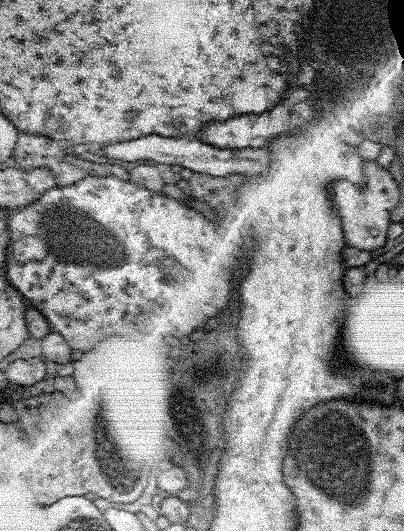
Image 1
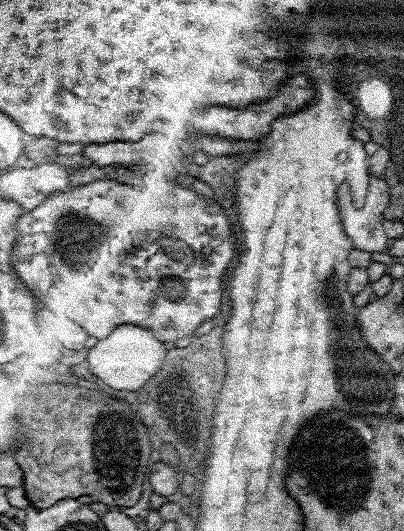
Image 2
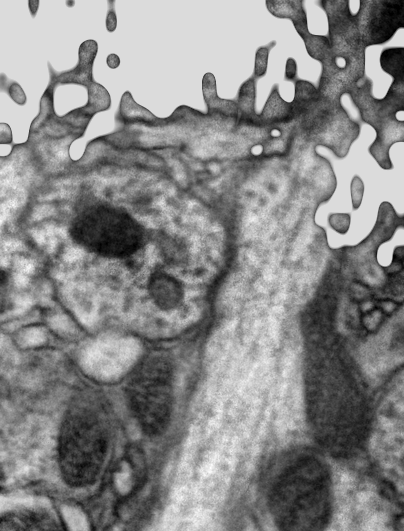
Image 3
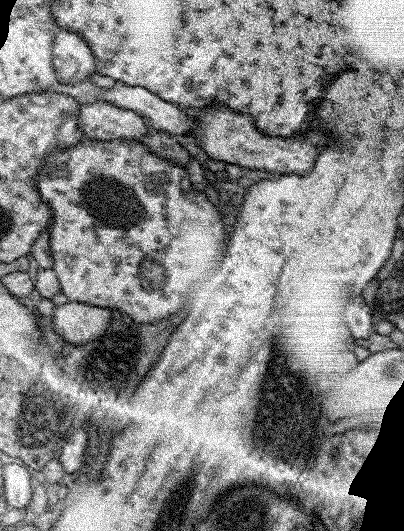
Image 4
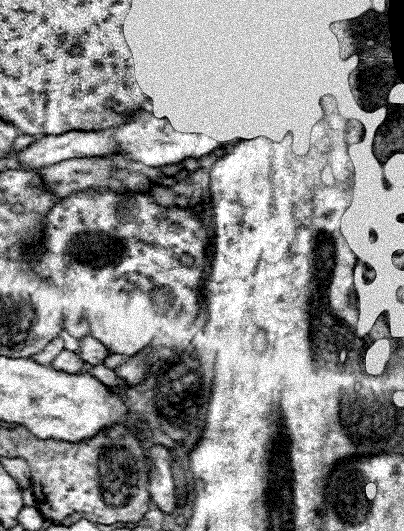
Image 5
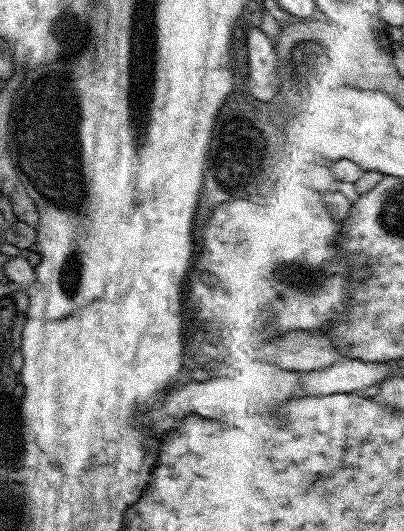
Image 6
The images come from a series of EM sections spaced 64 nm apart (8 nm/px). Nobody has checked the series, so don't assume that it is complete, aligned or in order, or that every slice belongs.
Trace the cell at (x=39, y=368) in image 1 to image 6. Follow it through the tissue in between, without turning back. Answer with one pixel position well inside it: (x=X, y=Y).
(x=342, y=170)

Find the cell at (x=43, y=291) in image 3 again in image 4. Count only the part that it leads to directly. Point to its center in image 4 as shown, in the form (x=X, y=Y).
(x=40, y=252)

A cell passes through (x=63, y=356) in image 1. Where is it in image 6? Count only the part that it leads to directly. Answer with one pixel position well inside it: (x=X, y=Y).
(x=313, y=175)

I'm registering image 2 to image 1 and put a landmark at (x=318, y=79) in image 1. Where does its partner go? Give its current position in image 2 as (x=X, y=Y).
(x=330, y=64)

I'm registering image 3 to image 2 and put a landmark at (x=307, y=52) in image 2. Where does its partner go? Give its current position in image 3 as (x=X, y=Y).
(x=334, y=78)

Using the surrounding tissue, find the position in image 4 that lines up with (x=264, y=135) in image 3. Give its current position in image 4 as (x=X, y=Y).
(x=290, y=154)

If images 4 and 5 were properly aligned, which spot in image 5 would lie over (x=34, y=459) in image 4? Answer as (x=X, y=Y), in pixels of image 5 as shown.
(x=132, y=513)

